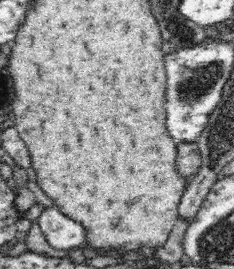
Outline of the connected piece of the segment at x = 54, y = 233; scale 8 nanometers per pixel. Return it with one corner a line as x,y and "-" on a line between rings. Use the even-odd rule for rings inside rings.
44,206
38,225
46,237
48,244
56,250
76,249
87,240
87,230
75,220
63,216
59,210

